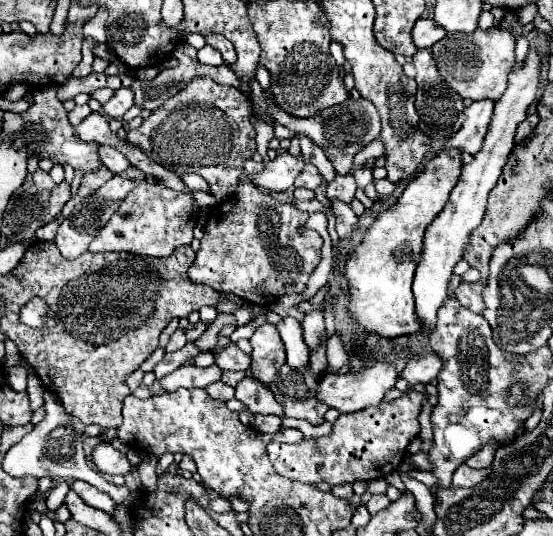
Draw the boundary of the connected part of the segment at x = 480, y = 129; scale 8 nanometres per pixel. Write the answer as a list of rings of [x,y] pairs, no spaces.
[[[490,99],[474,101],[470,107],[464,109],[466,121],[464,121],[462,129],[446,143],[446,147],[462,151],[464,163],[470,163],[474,159],[476,151],[480,151],[480,147],[484,143],[484,135],[488,133],[488,123],[490,123],[492,111],[494,111],[494,101],[490,101]]]

